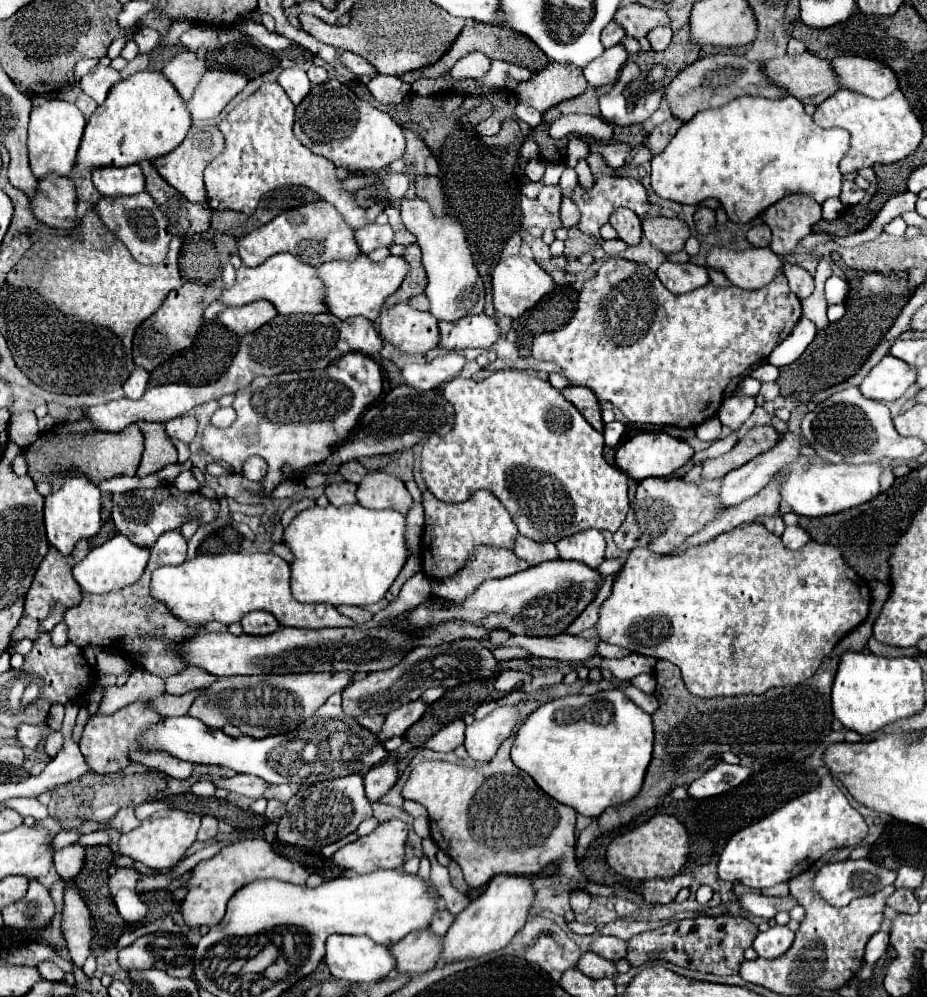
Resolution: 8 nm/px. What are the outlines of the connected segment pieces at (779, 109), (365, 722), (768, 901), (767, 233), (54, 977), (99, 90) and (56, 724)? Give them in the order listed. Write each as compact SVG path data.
M743 95L717 109L697 113L691 121L683 123L669 145L657 153L651 161L651 187L669 201L683 205L699 205L701 201L715 197L721 201L727 217L733 223L749 223L759 217L767 207L791 193L803 193L823 205L829 197L841 195L843 177L839 173L839 161L849 151L849 131L823 129L803 109L803 103L795 97L763 99Z
M375 715L375 717L359 717L359 719L357 719L357 723L359 723L359 725L363 725L363 727L367 727L369 731L379 733L379 731L381 731L381 727L383 727L383 723L385 723L385 715Z
M745 893L739 899L741 909L763 917L763 919L771 919L775 917L779 911L791 911L795 905L799 905L799 901L793 895L787 897L765 897L759 893Z
M765 223L763 225L755 225L753 229L749 229L747 239L755 247L767 247L771 243L771 229Z
M43 961L37 965L37 969L39 969L41 977L47 981L65 981L65 973L53 961Z
M97 65L95 69L91 69L83 79L81 79L81 89L93 97L97 101L97 105L103 105L109 89L121 81L119 71L115 71L113 67L101 67Z
M60 703L52 705L47 717L48 725L52 730L59 730L62 727L64 713L64 706Z

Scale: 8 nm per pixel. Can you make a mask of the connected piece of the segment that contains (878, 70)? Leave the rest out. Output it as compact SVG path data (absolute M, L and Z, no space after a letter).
M855 55L835 57L833 69L839 75L843 89L851 89L873 99L883 99L899 89L897 75L883 63L875 59L863 59Z

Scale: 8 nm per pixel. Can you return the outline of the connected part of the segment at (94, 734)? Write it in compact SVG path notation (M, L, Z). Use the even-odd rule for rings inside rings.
M133 701L127 707L111 713L111 715L91 715L81 733L79 747L95 773L121 773L131 763L131 759L129 759L131 751L147 751L141 747L139 735L147 727L155 725L159 719L161 719L159 713L149 709L149 705L145 701Z

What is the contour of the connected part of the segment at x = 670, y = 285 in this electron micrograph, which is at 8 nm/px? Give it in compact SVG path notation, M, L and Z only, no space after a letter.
M663 263L657 269L659 281L675 295L689 293L693 289L703 287L709 283L709 275L705 267L699 267L695 263Z

